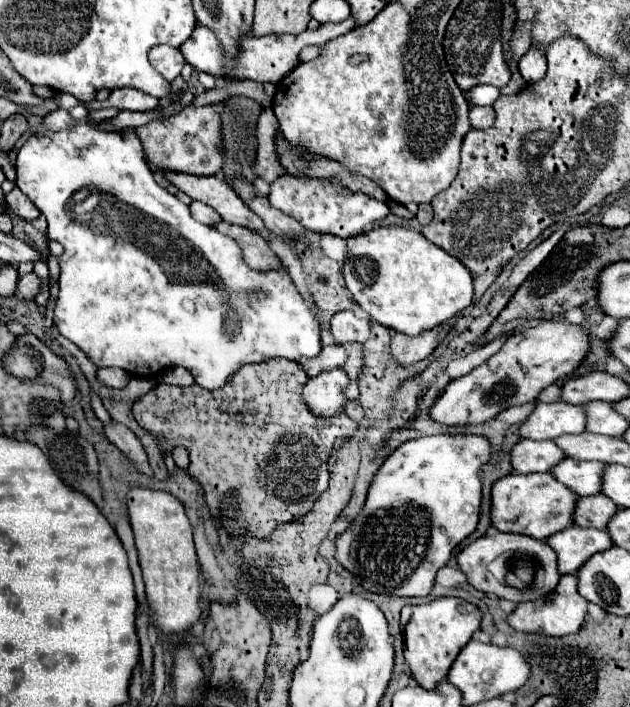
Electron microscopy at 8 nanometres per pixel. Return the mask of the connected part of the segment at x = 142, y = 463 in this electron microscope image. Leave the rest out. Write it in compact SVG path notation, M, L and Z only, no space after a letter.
M110 421L110 423L104 423L104 435L130 459L136 463L136 467L148 475L152 475L152 469L148 465L148 459L146 459L146 451L140 443L140 439L122 423L118 421Z

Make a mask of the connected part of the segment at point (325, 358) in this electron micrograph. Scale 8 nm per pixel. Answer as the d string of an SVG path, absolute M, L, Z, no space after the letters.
M332 345L332 347L324 347L322 353L314 361L302 361L300 365L304 367L308 377L316 377L322 371L344 367L346 359L348 359L346 349L342 345Z

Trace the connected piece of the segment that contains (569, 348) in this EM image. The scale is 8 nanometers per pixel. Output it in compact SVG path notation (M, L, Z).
M542 319L536 325L510 335L502 345L502 349L496 355L492 355L486 363L482 363L468 375L450 381L444 393L438 397L438 401L430 407L430 417L434 417L438 423L444 423L444 425L462 425L462 423L466 425L466 423L490 421L500 411L510 409L514 405L522 405L526 401L534 401L538 399L542 389L570 377L580 367L580 363L586 359L588 353L590 353L590 337L582 325L572 325L566 319L558 319L558 321Z

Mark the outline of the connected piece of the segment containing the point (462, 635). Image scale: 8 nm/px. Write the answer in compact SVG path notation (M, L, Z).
M440 597L430 603L406 605L402 609L404 639L406 639L404 657L418 685L430 689L438 685L442 679L446 679L458 653L470 641L472 633L480 627L480 621L482 621L482 611L474 603L468 603L458 597Z

